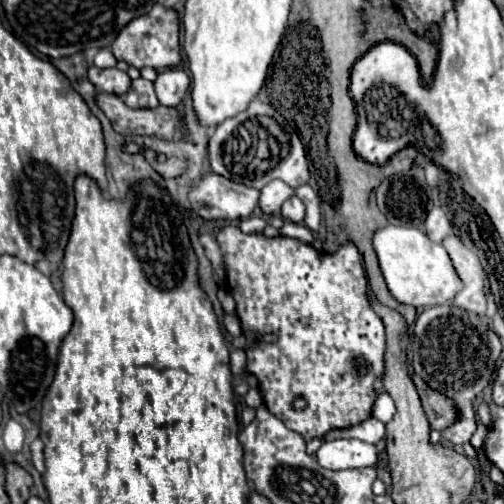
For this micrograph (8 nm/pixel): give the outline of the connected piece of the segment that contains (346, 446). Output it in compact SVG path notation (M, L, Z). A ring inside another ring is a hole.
M328 440L316 452L318 464L328 470L366 468L376 464L376 448L362 440Z

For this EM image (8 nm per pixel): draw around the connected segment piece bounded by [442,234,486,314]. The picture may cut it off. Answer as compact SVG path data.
M456 234L446 236L442 240L442 246L450 254L452 264L456 268L460 280L464 282L464 288L454 298L454 304L458 308L464 308L464 310L470 310L476 314L486 314L486 296L484 296L486 272L478 260L478 256L472 250L468 250Z

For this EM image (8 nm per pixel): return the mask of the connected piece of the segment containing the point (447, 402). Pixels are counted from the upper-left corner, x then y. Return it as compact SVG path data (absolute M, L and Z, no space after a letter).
M412 374L412 382L414 382L414 386L420 394L424 412L426 412L428 422L430 422L430 428L440 432L446 426L450 426L456 420L456 408L454 408L452 400L446 398L444 394L440 394L440 392L432 390L418 374Z

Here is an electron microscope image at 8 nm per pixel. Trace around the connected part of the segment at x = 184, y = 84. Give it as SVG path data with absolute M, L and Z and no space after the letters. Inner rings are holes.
M170 68L170 70L158 74L154 86L156 86L156 94L158 94L160 104L176 108L184 100L186 92L188 92L190 78L188 78L188 74L184 70Z

